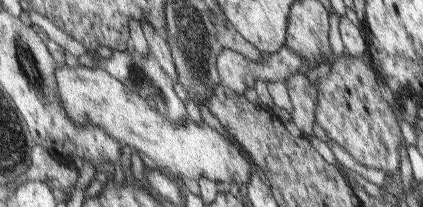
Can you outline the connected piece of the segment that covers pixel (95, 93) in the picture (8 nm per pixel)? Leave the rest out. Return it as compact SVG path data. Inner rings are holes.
M60 65L57 82L63 106L69 118L79 126L95 124L104 129L122 145L146 154L161 168L174 174L197 180L207 178L211 182L236 182L241 187L252 174L249 156L237 144L207 126L205 122L195 124L189 117L179 124L161 116L160 109L140 93L129 90L123 82L117 81L105 69L87 68L87 66L69 67Z

